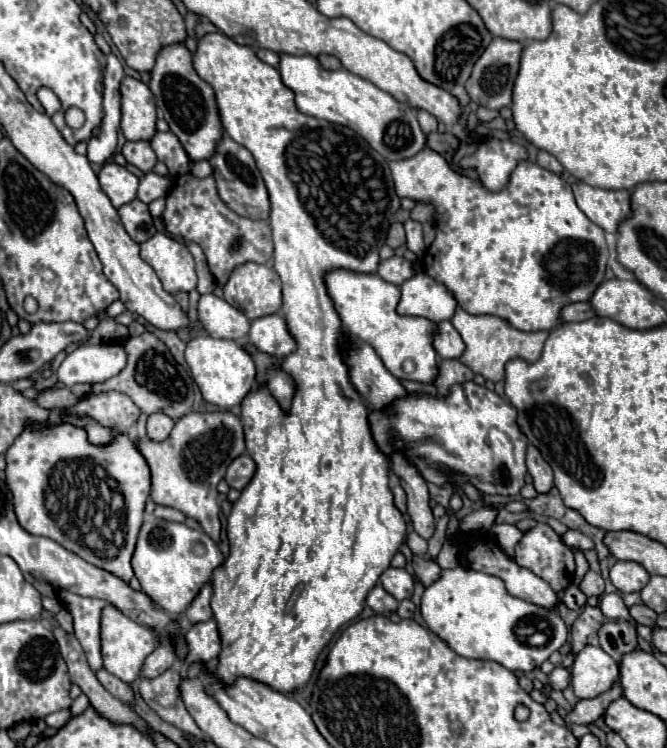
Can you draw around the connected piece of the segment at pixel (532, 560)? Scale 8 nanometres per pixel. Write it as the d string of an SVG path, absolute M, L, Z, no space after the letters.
M538 523L530 531L526 531L524 537L518 541L518 545L514 547L514 551L516 551L516 557L514 557L516 563L522 565L522 567L526 567L526 569L530 569L530 571L534 571L556 593L564 591L570 585L570 581L574 577L574 569L576 569L576 565L574 565L574 551L568 545L562 543L560 535L550 525Z

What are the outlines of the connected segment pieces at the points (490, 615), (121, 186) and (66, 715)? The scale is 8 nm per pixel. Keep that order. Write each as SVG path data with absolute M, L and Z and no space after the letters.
M454 567L426 587L420 613L430 631L442 637L460 657L496 661L510 671L532 671L540 667L566 639L568 629L556 609L512 597L500 577L478 573L468 567Z
M114 161L104 163L102 171L98 173L100 187L102 191L110 197L112 205L118 209L132 199L136 199L136 189L138 189L138 177L132 175L126 167L116 165Z
M64 709L64 711L50 713L44 721L46 721L46 725L48 725L48 727L52 727L52 729L60 729L68 719L70 719L70 711L68 711L68 709Z

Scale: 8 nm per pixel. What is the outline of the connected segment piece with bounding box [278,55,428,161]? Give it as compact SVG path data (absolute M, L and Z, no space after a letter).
M280 55L278 71L280 71L282 83L294 91L296 107L302 113L354 129L386 161L410 159L410 157L418 155L422 149L426 149L426 145L428 145L426 133L418 125L416 113L408 105L398 103L386 91L374 87L370 81L366 81L346 69L326 71L320 67L318 59L310 57L310 55L304 55L304 57Z

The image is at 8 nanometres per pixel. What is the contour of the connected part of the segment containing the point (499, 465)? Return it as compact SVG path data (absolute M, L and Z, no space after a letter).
M466 381L462 385L454 385L448 397L432 397L432 395L416 395L410 393L406 399L398 399L392 409L386 413L370 411L372 435L378 447L390 455L394 449L402 449L406 457L416 463L418 471L426 481L434 485L452 483L456 487L464 483L472 483L478 491L488 495L518 495L524 487L526 479L526 435L518 429L516 409L494 391L476 385L474 381Z

